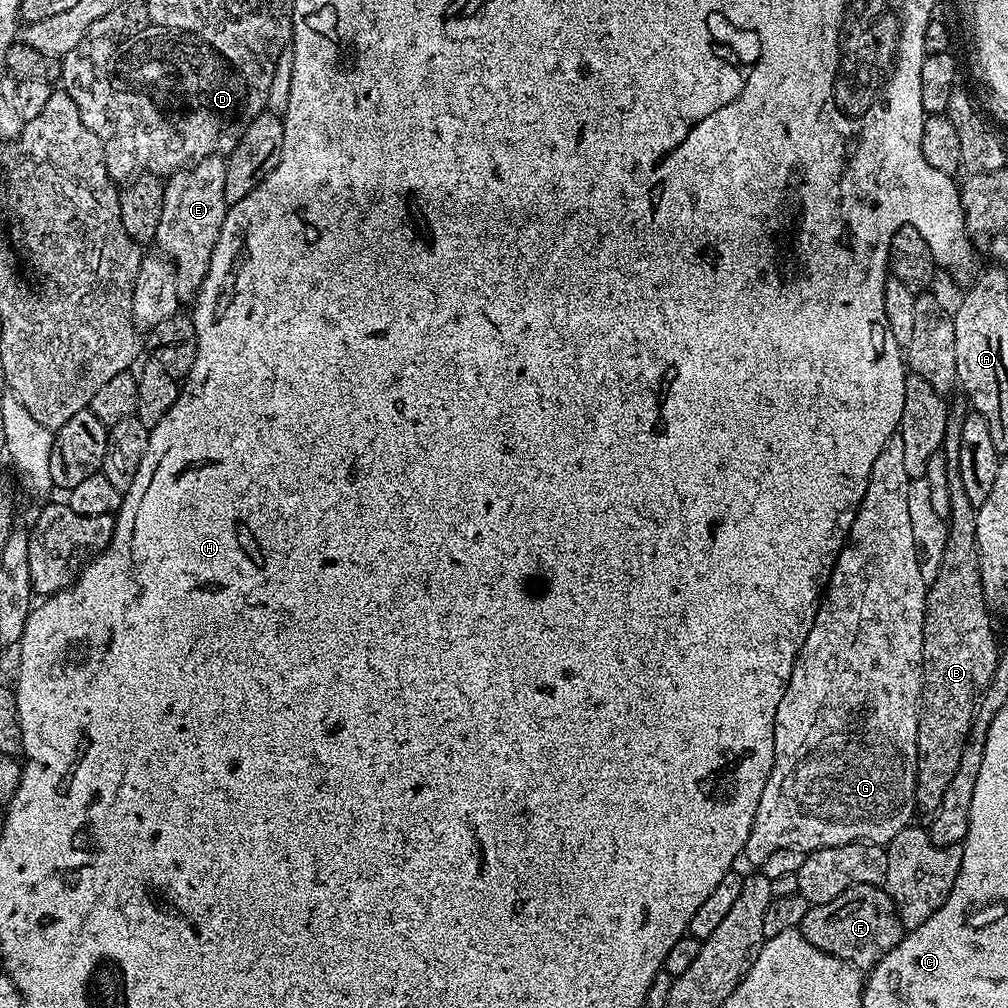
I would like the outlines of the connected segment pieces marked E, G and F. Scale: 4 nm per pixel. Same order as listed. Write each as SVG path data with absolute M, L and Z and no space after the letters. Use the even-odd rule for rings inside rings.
M216 154L173 172L164 184L162 218L158 218L154 244L172 262L181 302L195 301L206 278L206 270L210 268L210 254L214 254L222 222L230 207L224 197L225 190L226 163Z
M897 434L882 446L882 452L874 462L874 470L870 470L870 482L866 486L866 494L856 511L844 548L838 554L832 576L828 579L828 587L820 601L820 609L816 615L814 626L810 626L810 634L806 634L806 642L802 642L802 650L794 662L794 670L790 674L790 682L786 686L786 694L782 694L782 702L778 702L778 710L774 718L774 766L770 770L770 778L766 782L766 790L762 790L762 798L758 798L758 810L754 814L754 826L750 826L750 838L746 838L743 855L748 856L752 866L758 866L774 854L774 850L800 848L805 852L816 852L819 848L842 846L867 842L887 846L898 830L909 827L913 823L912 815L917 815L916 806L916 767L918 766L918 718L920 717L920 688L924 685L924 611L929 585L922 578L920 559L914 546L914 530L910 526L910 486L912 480L906 474L906 465L902 463L904 447L902 438Z
M875 884L850 886L850 890L830 902L811 905L802 925L802 934L815 948L861 970L872 969L882 957L890 954L905 931L894 902L883 887Z

